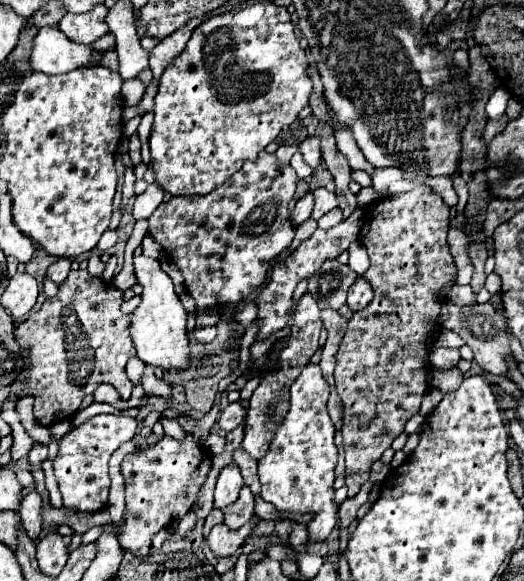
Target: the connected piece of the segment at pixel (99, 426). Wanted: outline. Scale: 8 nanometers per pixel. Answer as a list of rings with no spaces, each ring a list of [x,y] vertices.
[[[96,415],[88,423],[70,429],[58,447],[58,455],[52,461],[54,475],[64,499],[64,507],[72,511],[100,511],[108,501],[108,459],[118,449],[118,445],[130,441],[136,433],[136,419],[126,415]]]

